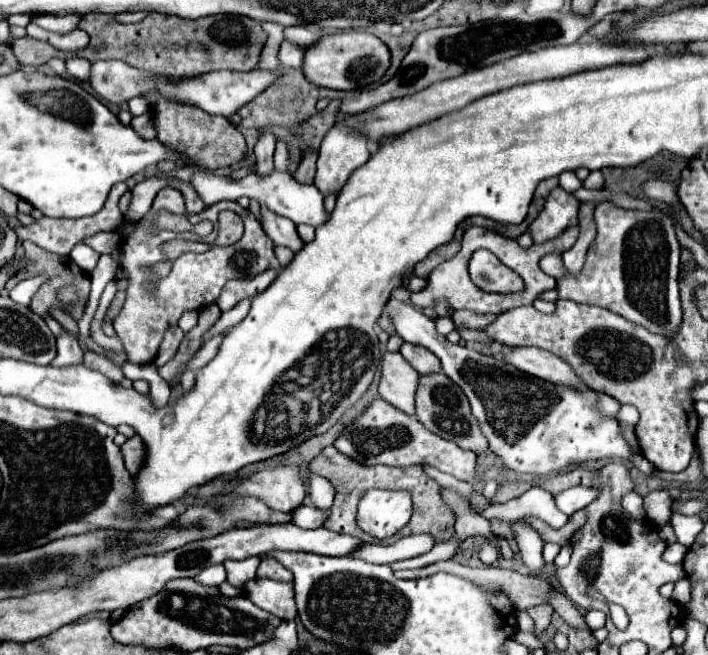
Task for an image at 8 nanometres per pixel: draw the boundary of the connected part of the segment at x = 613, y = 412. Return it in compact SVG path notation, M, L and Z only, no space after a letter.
M598 393L598 409L606 415L606 417L616 417L620 403L614 397L606 397L604 393Z

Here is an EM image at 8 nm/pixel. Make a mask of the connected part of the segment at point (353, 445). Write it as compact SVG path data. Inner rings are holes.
M376 397L362 415L358 415L350 425L344 427L344 431L334 441L334 447L340 453L348 455L350 459L358 461L360 465L368 465L368 467L372 465L408 467L414 463L424 463L436 467L438 471L450 473L462 481L470 481L470 483L478 481L476 453L458 447L454 441L446 441L434 435L416 417L406 415L404 411L396 409L394 405L388 405L380 397Z

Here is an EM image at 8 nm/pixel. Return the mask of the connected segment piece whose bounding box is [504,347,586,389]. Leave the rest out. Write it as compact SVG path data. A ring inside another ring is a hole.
M510 347L510 351L504 353L504 361L528 375L534 375L552 383L572 385L574 389L586 387L576 377L576 373L572 373L572 367L568 367L568 363L538 347Z

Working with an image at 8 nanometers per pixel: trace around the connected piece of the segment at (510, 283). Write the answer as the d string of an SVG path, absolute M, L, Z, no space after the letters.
M484 249L472 255L470 277L476 285L480 285L480 289L488 293L516 293L524 289L522 277L516 271L502 265L498 257Z

